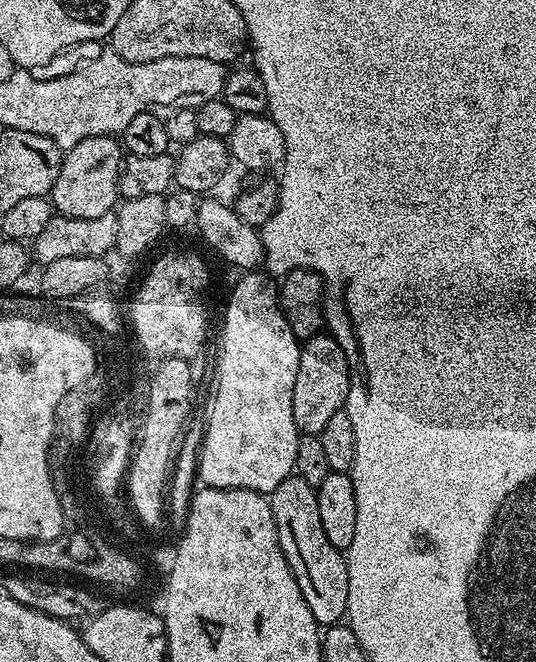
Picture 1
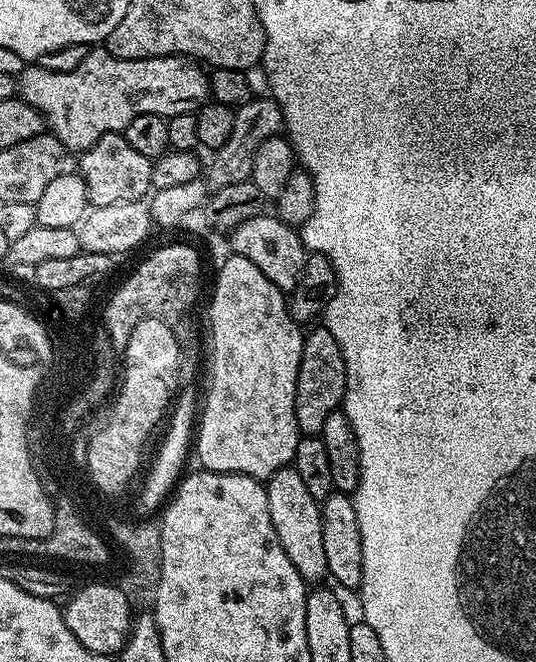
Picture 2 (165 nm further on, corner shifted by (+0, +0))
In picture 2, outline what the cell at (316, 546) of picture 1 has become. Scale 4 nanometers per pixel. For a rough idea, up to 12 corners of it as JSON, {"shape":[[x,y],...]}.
{"shape":[[298,470],[266,481],[274,534],[309,585],[329,579],[321,501]]}

